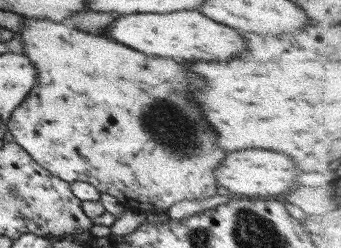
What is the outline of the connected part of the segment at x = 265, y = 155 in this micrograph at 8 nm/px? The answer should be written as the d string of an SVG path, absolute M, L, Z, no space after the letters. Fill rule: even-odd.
M239 150L231 152L221 166L214 170L218 186L224 186L233 194L245 194L245 196L271 196L289 192L296 186L296 179L304 175L301 166L294 162L291 156L272 150Z

